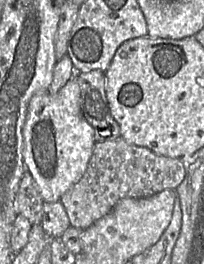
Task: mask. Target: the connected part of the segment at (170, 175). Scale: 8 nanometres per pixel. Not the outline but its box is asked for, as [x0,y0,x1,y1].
[59,137,184,231]

